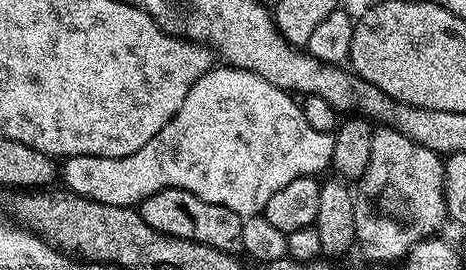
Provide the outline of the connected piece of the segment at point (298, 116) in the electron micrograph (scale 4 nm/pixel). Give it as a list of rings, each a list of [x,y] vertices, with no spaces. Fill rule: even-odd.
[[[218,65],[208,73],[204,73],[204,77],[200,77],[200,81],[196,81],[196,85],[192,85],[192,89],[188,89],[188,97],[184,97],[184,105],[180,105],[176,117],[172,121],[168,121],[168,125],[164,125],[164,129],[160,129],[160,133],[156,133],[156,137],[152,137],[152,141],[148,141],[148,145],[136,149],[136,153],[128,153],[128,157],[116,157],[115,159],[112,157],[92,157],[91,155],[71,155],[61,164],[60,179],[61,182],[66,182],[63,183],[65,190],[71,191],[73,195],[79,195],[92,201],[100,201],[104,205],[134,207],[148,197],[152,197],[152,193],[156,193],[160,189],[175,187],[176,189],[184,189],[212,205],[224,205],[224,209],[232,209],[232,213],[249,217],[263,214],[269,199],[279,189],[284,189],[284,185],[296,181],[296,177],[321,176],[321,171],[330,167],[333,144],[333,134],[316,133],[316,129],[312,129],[312,125],[308,125],[308,121],[304,121],[304,113],[299,100],[291,92],[282,91],[276,85],[264,81],[264,77],[260,77],[251,71],[241,71],[239,67],[229,65]]]

